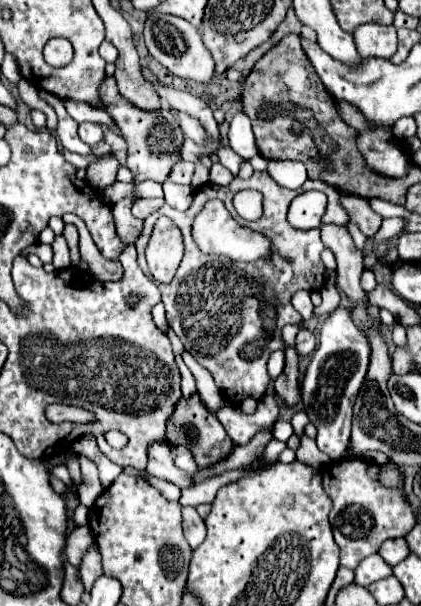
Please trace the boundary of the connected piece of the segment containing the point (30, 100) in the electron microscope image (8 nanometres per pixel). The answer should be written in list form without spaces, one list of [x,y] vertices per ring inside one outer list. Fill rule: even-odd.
[[[22,78],[18,82],[20,99],[31,109],[37,109],[41,110],[41,112],[45,112],[45,114],[47,114],[47,128],[49,128],[51,132],[55,132],[55,128],[57,128],[57,116],[55,116],[55,110],[53,110],[45,100],[42,100],[39,97],[37,86],[33,86],[31,82],[24,80],[25,78]]]

